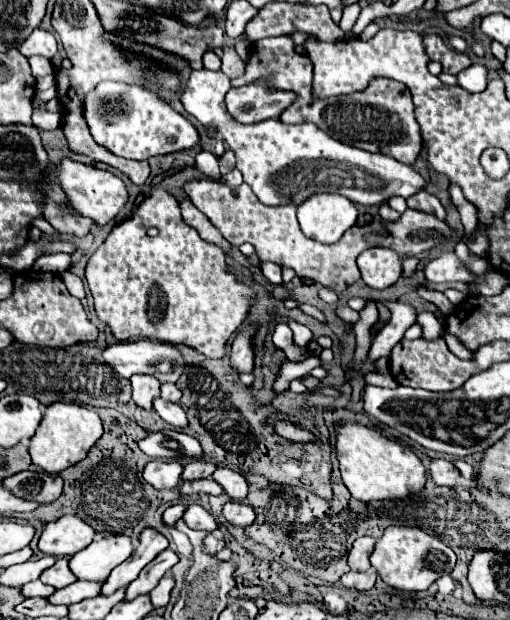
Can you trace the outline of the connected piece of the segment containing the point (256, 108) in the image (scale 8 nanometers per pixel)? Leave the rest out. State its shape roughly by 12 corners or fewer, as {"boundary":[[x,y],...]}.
{"boundary":[[265,83],[229,89],[227,111],[239,123],[277,119],[295,99]]}

